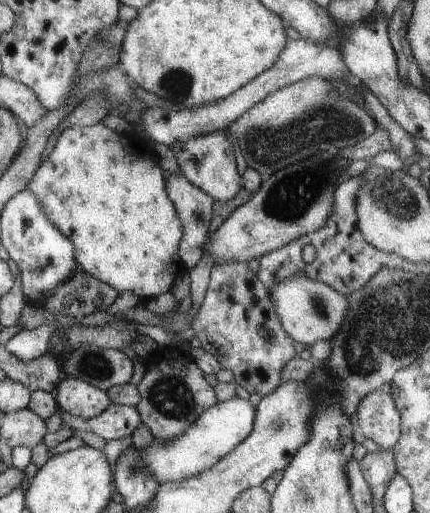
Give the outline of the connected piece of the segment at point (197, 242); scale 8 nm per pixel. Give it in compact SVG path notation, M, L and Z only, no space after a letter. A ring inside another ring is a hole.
M168 173L165 176L166 192L170 196L170 200L174 202L174 208L178 212L178 218L184 226L184 236L180 240L180 258L182 262L187 266L188 270L194 268L204 253L202 246L206 242L208 233L210 232L210 223L214 214L214 203L212 196L206 194L200 188L194 186L185 175L181 173L171 174Z

